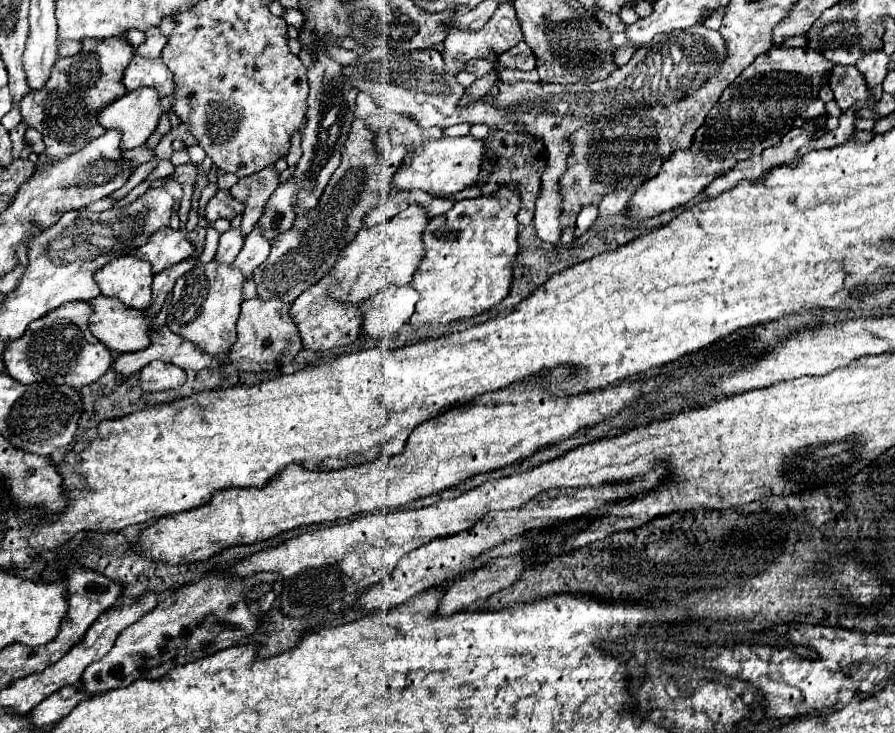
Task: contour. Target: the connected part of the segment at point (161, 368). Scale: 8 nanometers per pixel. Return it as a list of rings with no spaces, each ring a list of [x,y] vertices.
[[[150,362],[144,366],[140,372],[140,388],[144,392],[160,392],[160,390],[170,390],[170,388],[180,388],[186,382],[186,372],[180,370],[178,366],[166,364],[166,362]]]

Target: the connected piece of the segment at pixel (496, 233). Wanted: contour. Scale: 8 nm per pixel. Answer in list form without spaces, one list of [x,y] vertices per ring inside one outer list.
[[[500,186],[490,196],[470,198],[456,202],[448,212],[434,216],[430,224],[424,230],[424,242],[426,242],[426,258],[422,258],[422,266],[414,272],[412,286],[420,292],[420,300],[416,304],[416,312],[412,314],[410,322],[412,326],[436,326],[436,324],[448,324],[452,320],[470,318],[476,314],[482,314],[484,310],[496,306],[502,302],[512,284],[514,276],[514,262],[518,256],[518,220],[516,214],[520,210],[522,194],[516,188]]]

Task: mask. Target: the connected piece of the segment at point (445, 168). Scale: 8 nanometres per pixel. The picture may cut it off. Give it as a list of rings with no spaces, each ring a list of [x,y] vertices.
[[[474,136],[462,138],[440,138],[440,140],[426,140],[422,150],[410,150],[392,176],[392,186],[396,190],[422,190],[436,198],[452,196],[466,186],[478,184],[480,176],[486,180],[490,172],[490,164],[486,162],[486,148],[484,142]]]

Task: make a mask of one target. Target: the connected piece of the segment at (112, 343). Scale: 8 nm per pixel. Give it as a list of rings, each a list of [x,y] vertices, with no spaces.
[[[98,296],[90,300],[94,314],[90,316],[90,330],[94,330],[94,336],[104,342],[110,350],[118,350],[118,352],[138,352],[144,346],[150,346],[150,332],[162,324],[166,324],[166,304],[162,306],[162,310],[152,316],[148,310],[134,310],[134,308],[126,308],[122,306],[116,298],[106,298],[106,296]]]

